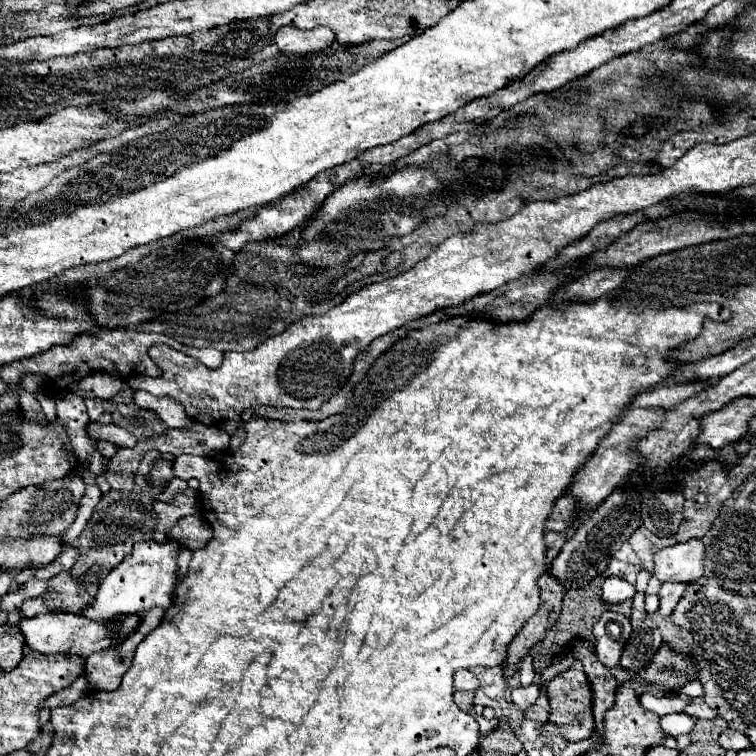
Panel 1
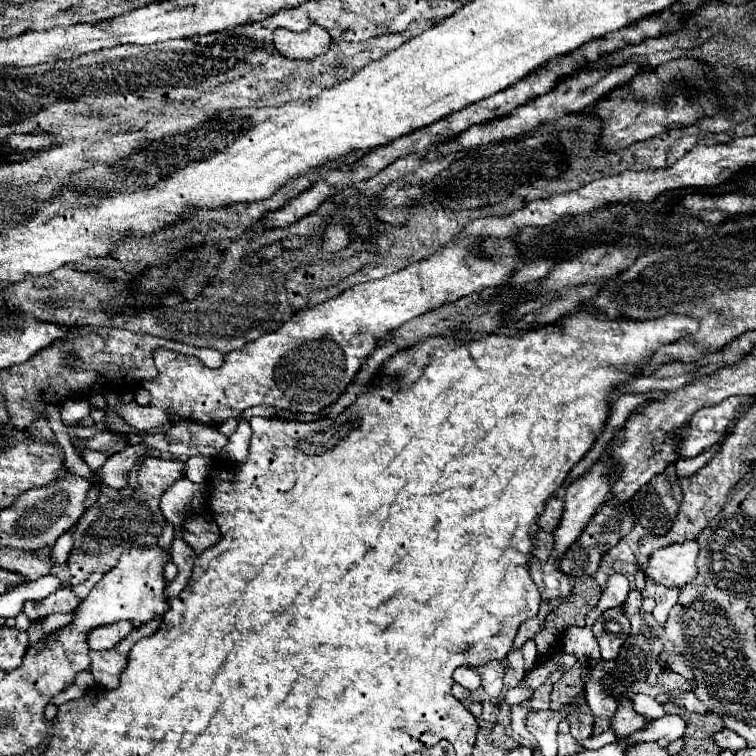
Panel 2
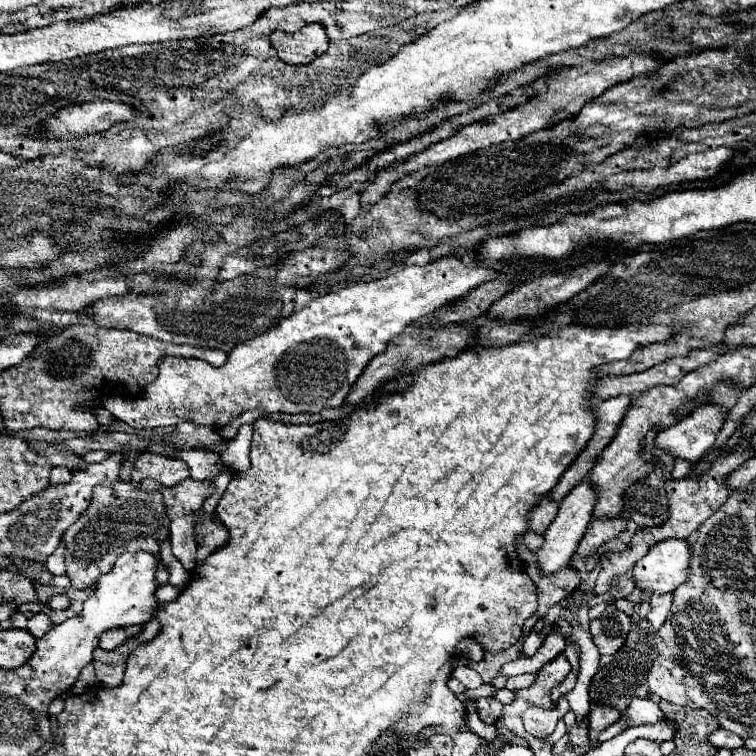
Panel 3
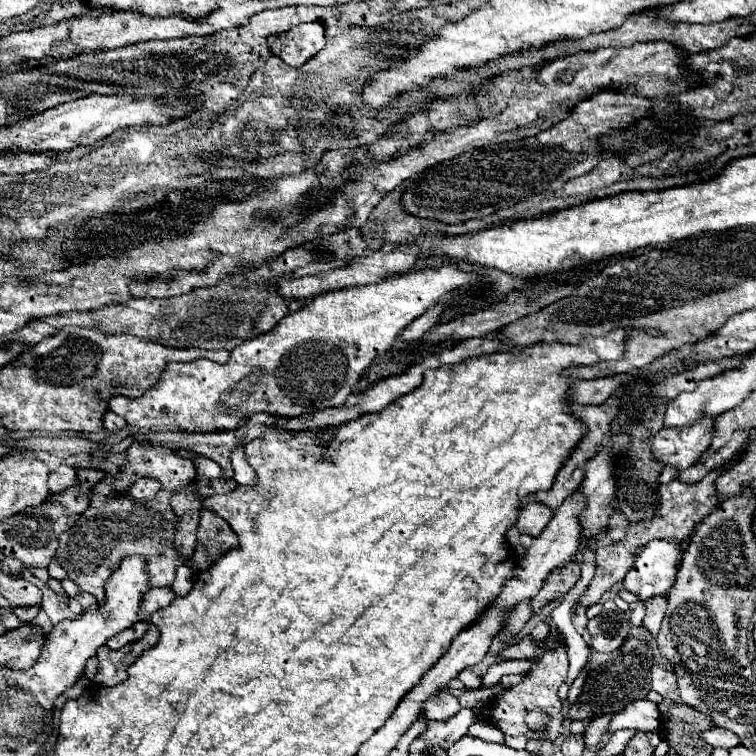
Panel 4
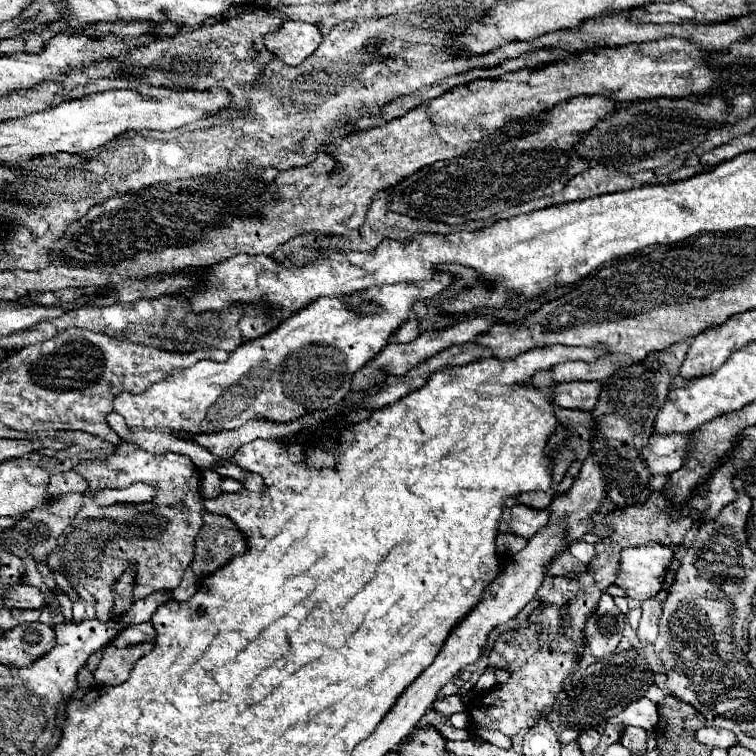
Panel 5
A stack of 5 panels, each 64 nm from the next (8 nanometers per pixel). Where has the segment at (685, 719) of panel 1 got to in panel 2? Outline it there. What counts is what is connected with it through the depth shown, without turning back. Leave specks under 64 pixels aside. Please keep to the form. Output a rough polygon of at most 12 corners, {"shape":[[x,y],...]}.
{"shape":[[666,714],[646,730],[632,734],[630,742],[656,742],[660,738],[678,740],[686,722]]}

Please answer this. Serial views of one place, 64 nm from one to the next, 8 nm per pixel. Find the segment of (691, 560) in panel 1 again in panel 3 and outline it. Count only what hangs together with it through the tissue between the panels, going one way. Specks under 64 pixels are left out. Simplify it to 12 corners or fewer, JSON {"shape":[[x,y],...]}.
{"shape":[[660,542],[634,566],[642,590],[674,592],[690,574],[692,546]]}

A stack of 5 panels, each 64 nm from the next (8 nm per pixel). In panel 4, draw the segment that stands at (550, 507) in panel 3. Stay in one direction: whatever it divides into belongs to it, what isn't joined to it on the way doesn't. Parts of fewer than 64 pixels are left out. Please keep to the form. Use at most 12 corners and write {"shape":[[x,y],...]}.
{"shape":[[530,500],[518,516],[516,528],[540,536],[554,508]]}

